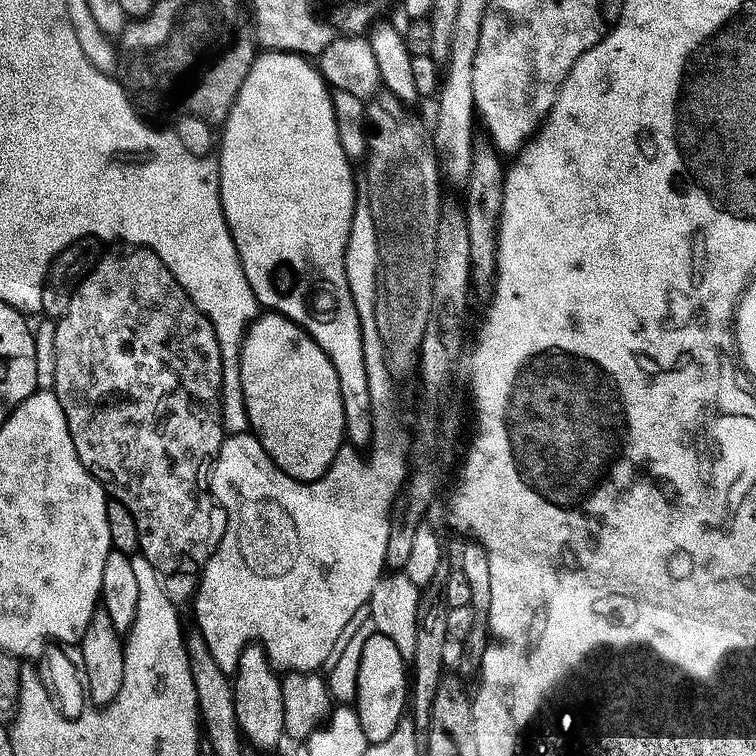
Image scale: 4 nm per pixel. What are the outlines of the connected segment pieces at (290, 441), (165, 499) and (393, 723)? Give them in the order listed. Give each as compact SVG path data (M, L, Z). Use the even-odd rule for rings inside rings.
M264 314L244 335L240 369L248 423L251 431L262 442L268 457L290 478L303 484L313 484L315 480L324 479L332 463L340 456L341 448L345 447L346 414L342 410L342 386L338 370L334 370L334 362L330 362L322 346L318 346L312 336L286 317Z
M139 246L129 247L127 250L120 250L124 252L112 252L109 256L104 256L100 260L100 265L93 267L88 275L84 277L80 288L74 294L74 298L68 307L68 313L56 324L56 387L54 389L58 402L62 402L62 410L66 410L66 422L70 426L70 438L74 438L74 450L78 450L78 458L82 462L82 466L86 466L88 473L99 480L104 486L104 491L108 493L111 499L122 502L122 506L126 506L126 510L130 510L130 514L134 514L134 522L138 522L138 534L140 535L140 551L139 555L143 559L150 562L150 566L154 566L154 570L160 573L161 577L166 581L166 591L168 597L172 599L172 603L180 606L183 605L183 600L188 600L197 595L198 581L201 579L204 571L204 566L208 562L210 555L210 546L208 543L212 540L212 504L214 508L214 500L208 497L208 488L210 489L210 477L212 475L213 467L218 458L218 454L222 450L226 433L224 430L224 419L222 418L222 410L220 409L220 398L223 396L222 378L224 371L222 370L222 350L220 343L216 337L216 331L210 321L201 314L198 306L186 294L186 290L182 290L182 286L178 282L178 278L174 278L174 274L166 266L166 262L162 262L162 258L158 258L158 254L154 254L150 248L142 248Z
M379 634L364 644L360 652L360 669L356 672L356 702L354 709L361 720L369 745L381 744L398 730L410 708L410 664L402 650Z

